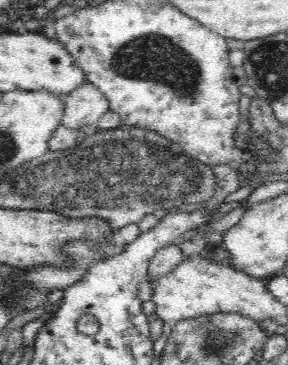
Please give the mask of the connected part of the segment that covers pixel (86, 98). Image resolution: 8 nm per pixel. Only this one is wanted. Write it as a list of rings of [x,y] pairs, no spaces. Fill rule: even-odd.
[[[87,81],[71,94],[64,95],[63,100],[64,114],[60,125],[67,128],[97,125],[102,115],[110,110],[108,99],[98,87]]]

